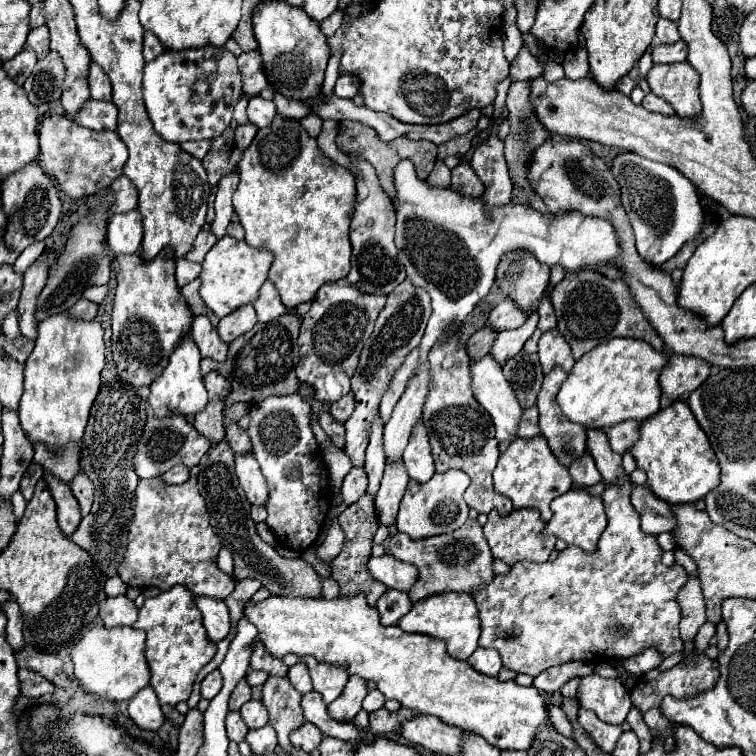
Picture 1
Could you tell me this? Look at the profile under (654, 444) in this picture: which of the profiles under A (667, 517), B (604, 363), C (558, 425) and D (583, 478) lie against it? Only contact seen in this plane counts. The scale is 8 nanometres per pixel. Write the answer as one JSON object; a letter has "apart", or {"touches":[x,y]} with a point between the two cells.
{"A":{"touches":[656,495]},"B":{"touches":[650,416]},"C":"apart","D":"apart"}

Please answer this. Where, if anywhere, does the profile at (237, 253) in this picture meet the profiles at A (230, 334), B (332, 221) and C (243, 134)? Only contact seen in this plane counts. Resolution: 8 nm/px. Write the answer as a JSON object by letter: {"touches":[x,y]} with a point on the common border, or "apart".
{"A":{"touches":[236,309]},"B":{"touches":[262,248]},"C":"apart"}

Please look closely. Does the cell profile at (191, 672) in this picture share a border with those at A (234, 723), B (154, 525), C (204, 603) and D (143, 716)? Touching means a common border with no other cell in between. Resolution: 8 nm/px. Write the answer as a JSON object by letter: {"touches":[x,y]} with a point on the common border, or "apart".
{"A":"apart","B":{"touches":[180,585]},"C":{"touches":[202,621]},"D":{"touches":[156,694]}}

